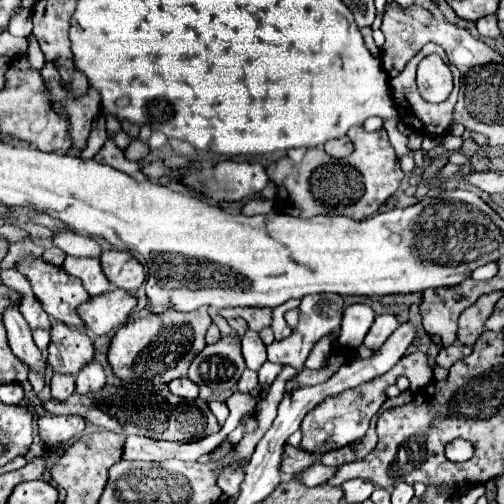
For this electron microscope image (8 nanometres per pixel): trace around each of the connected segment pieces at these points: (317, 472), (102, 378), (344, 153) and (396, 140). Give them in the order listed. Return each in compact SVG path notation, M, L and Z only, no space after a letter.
M316 463L312 465L312 469L308 469L304 475L296 475L304 485L308 487L316 487L316 485L322 485L322 483L328 483L334 475L336 475L338 467L326 467L322 463Z
M94 359L90 363L84 365L84 369L78 371L78 379L76 379L76 391L78 393L90 393L96 389L102 389L106 383L106 375L104 375L104 367Z
M342 137L342 139L336 139L336 141L328 141L324 145L324 149L332 157L348 157L352 153L352 141L348 137Z
M387 120L383 123L384 128L386 129L388 133L389 140L398 158L402 157L403 155L407 153L412 153L414 155L415 152L407 147L408 138L402 135L397 130L397 124L398 124L397 120L390 120L390 121Z

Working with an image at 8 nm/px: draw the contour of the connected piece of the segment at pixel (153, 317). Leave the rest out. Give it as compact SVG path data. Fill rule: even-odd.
M148 307L134 311L128 321L116 331L110 343L108 361L114 373L128 383L170 383L172 379L188 373L194 357L206 347L206 331L212 325L208 307L200 307L190 313L166 309L164 313L152 313Z

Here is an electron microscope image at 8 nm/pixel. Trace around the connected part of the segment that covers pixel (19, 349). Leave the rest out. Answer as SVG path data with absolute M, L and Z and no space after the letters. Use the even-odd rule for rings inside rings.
M10 305L4 309L2 315L4 315L6 333L8 333L8 343L10 343L10 349L14 351L14 355L18 359L22 359L30 369L44 371L46 361L42 359L42 351L32 341L32 331L20 313L20 307Z

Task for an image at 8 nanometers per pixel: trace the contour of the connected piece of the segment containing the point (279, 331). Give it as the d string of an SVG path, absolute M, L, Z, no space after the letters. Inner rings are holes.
M286 301L284 305L278 305L278 307L274 309L274 315L272 315L272 331L274 331L274 335L276 335L278 341L290 335L290 325L286 323L286 317L284 317L284 315L286 315L290 309L296 309L298 305L300 305L300 301Z

